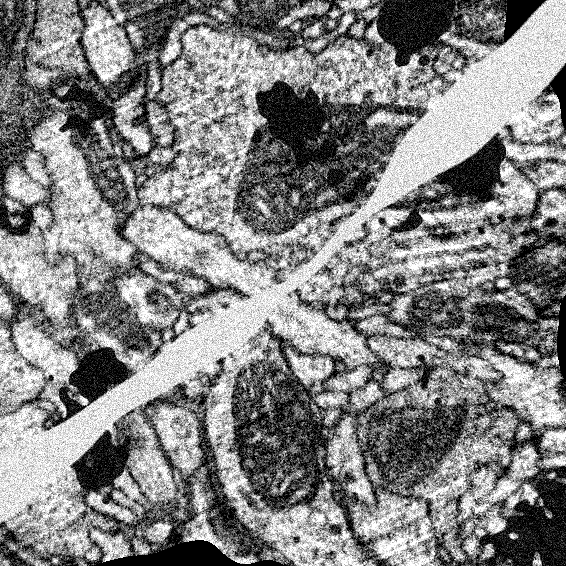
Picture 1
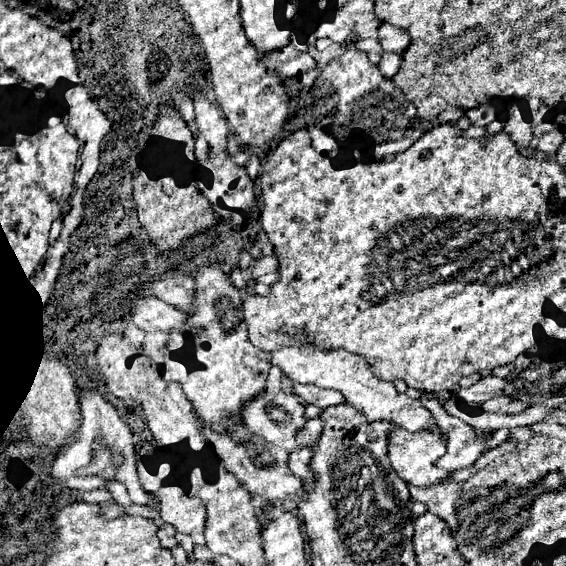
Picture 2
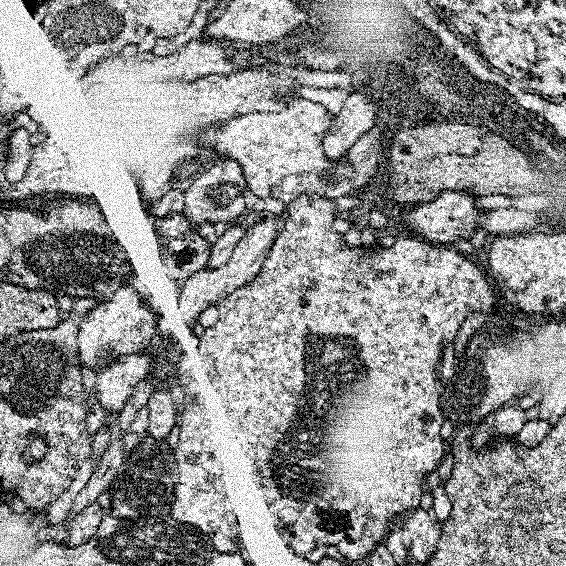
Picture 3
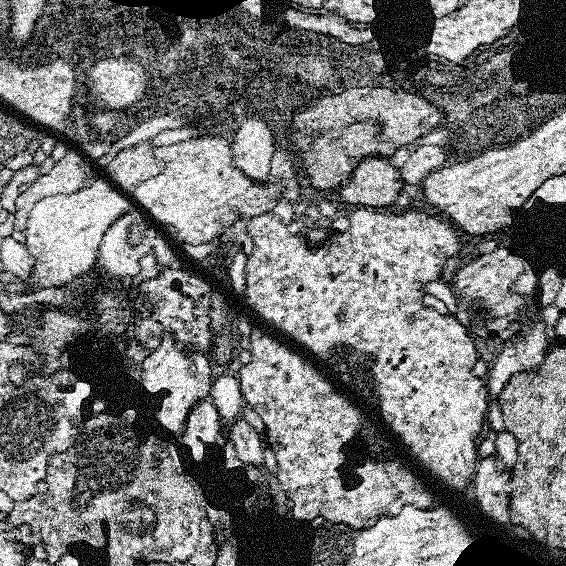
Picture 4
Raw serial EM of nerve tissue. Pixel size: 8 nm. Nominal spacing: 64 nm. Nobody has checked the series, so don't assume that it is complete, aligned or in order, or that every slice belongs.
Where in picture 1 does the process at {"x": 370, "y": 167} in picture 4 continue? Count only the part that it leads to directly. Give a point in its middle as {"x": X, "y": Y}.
{"x": 107, "y": 51}

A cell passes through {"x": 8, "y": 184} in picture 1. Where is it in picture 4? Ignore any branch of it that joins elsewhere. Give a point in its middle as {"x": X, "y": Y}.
{"x": 252, "y": 153}

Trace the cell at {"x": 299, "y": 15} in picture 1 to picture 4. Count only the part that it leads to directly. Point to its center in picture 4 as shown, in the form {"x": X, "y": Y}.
{"x": 495, "y": 419}

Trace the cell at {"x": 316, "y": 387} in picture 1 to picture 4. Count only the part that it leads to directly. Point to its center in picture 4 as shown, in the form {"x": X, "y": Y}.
{"x": 171, "y": 382}

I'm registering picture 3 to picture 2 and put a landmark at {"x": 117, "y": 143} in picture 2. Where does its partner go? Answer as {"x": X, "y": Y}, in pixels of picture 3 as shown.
{"x": 541, "y": 127}

